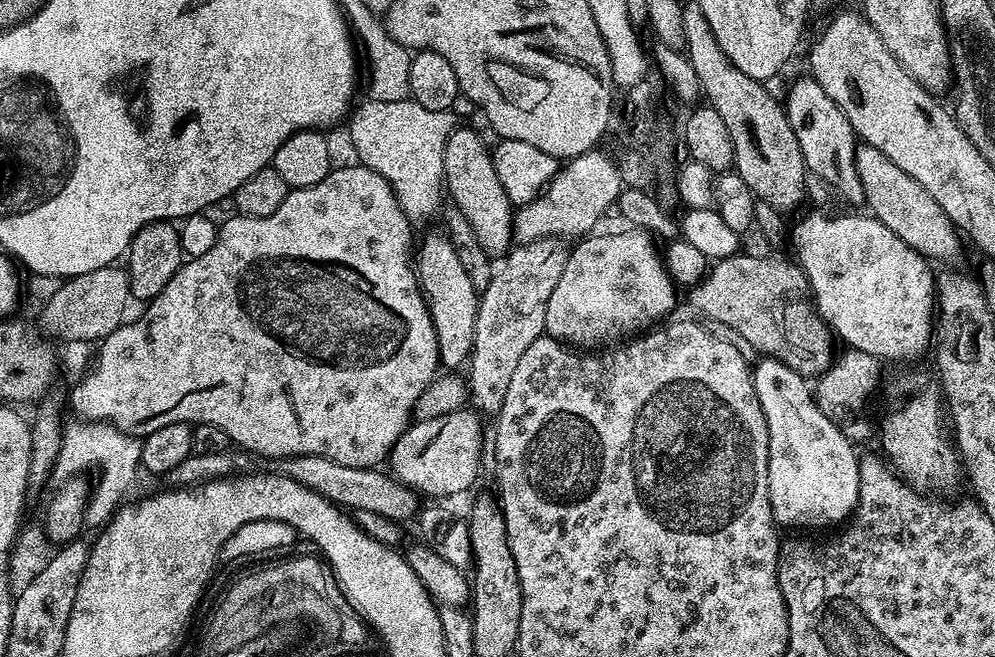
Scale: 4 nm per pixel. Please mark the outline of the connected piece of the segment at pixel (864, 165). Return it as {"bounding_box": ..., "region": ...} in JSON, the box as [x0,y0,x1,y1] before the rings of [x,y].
{"bounding_box":[856,143,961,261],"region":[[[861,143],[856,150],[856,166],[858,168],[858,179],[862,182],[862,194],[867,211],[875,216],[886,230],[894,230],[906,246],[910,246],[915,252],[929,261],[956,260],[960,256],[961,233],[955,224],[950,222],[946,210],[906,174],[906,170],[898,170],[882,150],[874,146]]]}

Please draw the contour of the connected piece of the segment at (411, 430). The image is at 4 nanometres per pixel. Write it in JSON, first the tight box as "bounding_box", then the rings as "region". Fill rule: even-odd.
{"bounding_box":[386,406,484,498],"region":[[[465,406],[446,414],[440,420],[416,420],[409,423],[404,435],[394,442],[386,461],[391,475],[417,494],[425,492],[428,498],[448,498],[464,492],[480,472],[480,450],[484,446],[484,428],[481,417]]]}

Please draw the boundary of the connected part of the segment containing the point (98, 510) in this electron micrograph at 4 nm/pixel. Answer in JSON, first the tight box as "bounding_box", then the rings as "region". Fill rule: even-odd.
{"bounding_box":[54,419,141,529],"region":[[[77,419],[75,421],[76,424],[72,424],[63,429],[61,438],[60,438],[60,453],[58,454],[58,458],[56,459],[56,467],[54,469],[54,476],[57,481],[63,482],[66,480],[70,480],[76,477],[79,477],[81,474],[80,472],[84,472],[87,470],[87,468],[97,468],[100,473],[97,474],[96,476],[96,485],[93,483],[90,488],[90,495],[88,497],[88,505],[86,506],[86,510],[84,511],[84,523],[87,525],[87,527],[90,529],[96,528],[99,529],[101,526],[105,525],[108,523],[109,520],[112,519],[114,513],[125,503],[126,497],[124,495],[127,494],[128,492],[128,487],[131,486],[132,483],[135,482],[136,480],[136,468],[138,472],[138,465],[140,464],[140,446],[141,446],[141,441],[137,439],[137,437],[131,436],[130,434],[126,434],[125,432],[119,432],[113,424],[105,424],[103,422],[89,422],[87,420],[82,420],[82,419]]]}

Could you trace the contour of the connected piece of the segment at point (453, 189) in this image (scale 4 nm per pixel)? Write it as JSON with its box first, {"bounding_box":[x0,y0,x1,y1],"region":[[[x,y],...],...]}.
{"bounding_box":[442,126,514,257],"region":[[[457,126],[445,140],[442,166],[447,195],[452,195],[454,206],[462,210],[466,218],[470,218],[470,226],[474,230],[474,238],[478,238],[478,246],[482,246],[482,250],[486,250],[490,257],[503,257],[514,244],[514,206],[508,200],[506,190],[502,190],[502,182],[498,182],[489,145],[484,145],[483,138],[474,129]]]}

